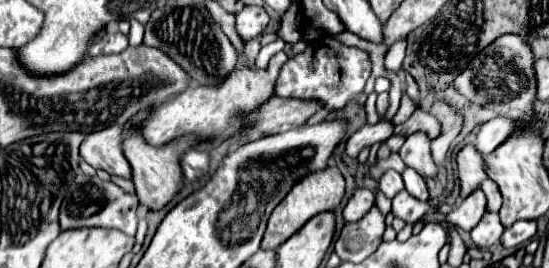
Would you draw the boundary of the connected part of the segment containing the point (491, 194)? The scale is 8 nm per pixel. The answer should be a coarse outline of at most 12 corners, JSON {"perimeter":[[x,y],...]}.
{"perimeter":[[483,180],[481,190],[487,198],[487,212],[501,208],[499,188]]}

